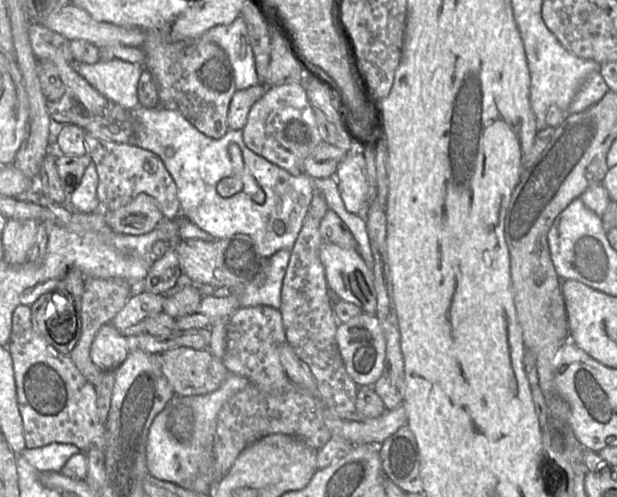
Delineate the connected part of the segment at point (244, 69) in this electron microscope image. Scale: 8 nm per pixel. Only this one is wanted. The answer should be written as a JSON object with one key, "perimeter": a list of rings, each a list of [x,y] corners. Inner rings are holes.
{"perimeter":[[[241,16],[229,25],[212,27],[197,41],[211,41],[223,49],[233,69],[236,90],[259,84],[247,27]]]}

